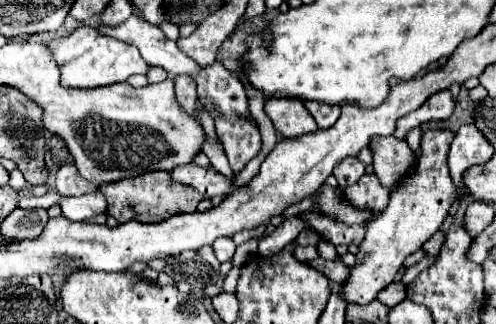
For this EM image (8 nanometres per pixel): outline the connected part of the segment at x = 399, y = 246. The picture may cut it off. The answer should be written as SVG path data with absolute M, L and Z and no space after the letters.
M428 130L422 134L420 152L416 154L412 172L396 182L396 188L390 190L388 208L366 226L366 238L358 246L356 254L358 264L350 268L350 278L344 288L340 288L340 294L344 294L348 302L368 304L374 300L376 294L394 280L396 272L404 266L404 260L420 250L426 240L430 240L440 230L450 206L466 194L466 186L458 188L452 182L446 164L452 138L452 130Z

